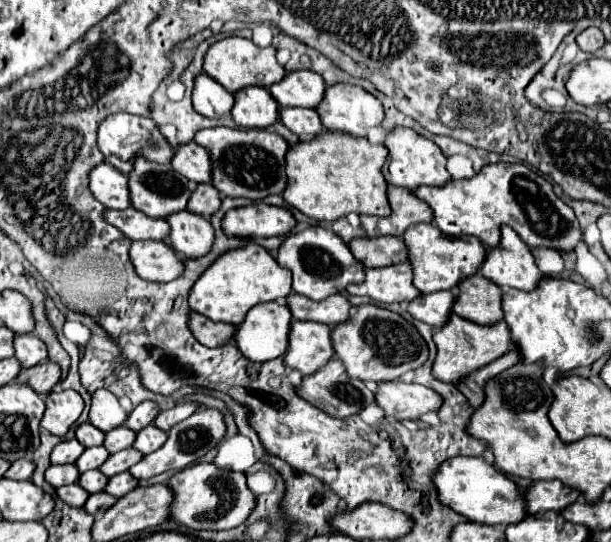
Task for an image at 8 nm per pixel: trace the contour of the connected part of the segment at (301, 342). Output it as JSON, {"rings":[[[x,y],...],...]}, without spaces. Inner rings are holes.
{"rings":[[[294,320],[290,324],[290,346],[284,354],[288,368],[300,370],[304,376],[314,374],[334,356],[330,328],[320,322]]]}

